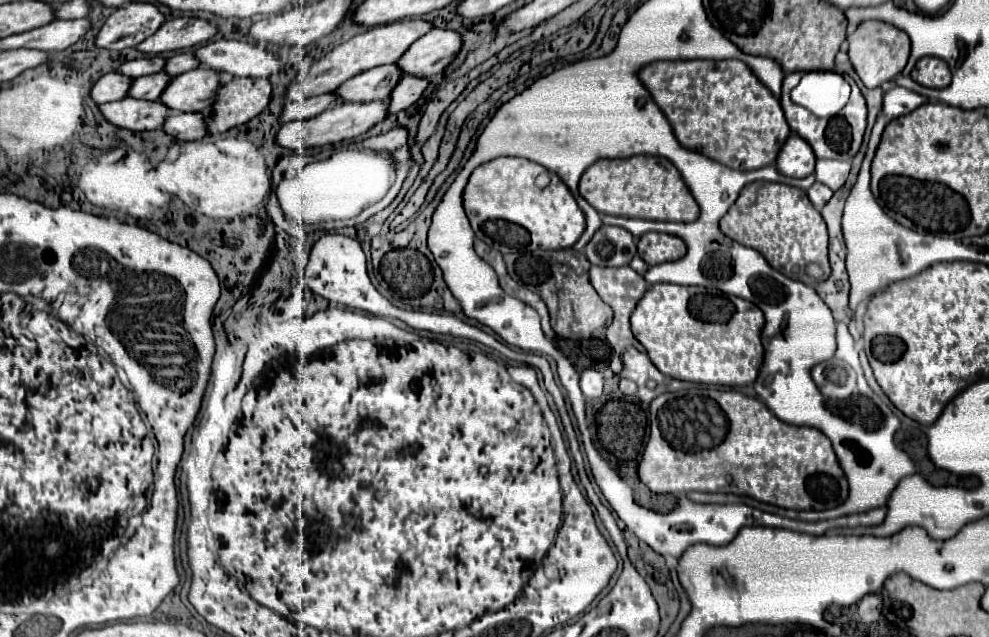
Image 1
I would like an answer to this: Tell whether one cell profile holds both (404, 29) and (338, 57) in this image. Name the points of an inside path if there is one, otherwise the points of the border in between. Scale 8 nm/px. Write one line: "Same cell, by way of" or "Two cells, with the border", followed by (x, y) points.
Same cell, by way of (372, 48)

